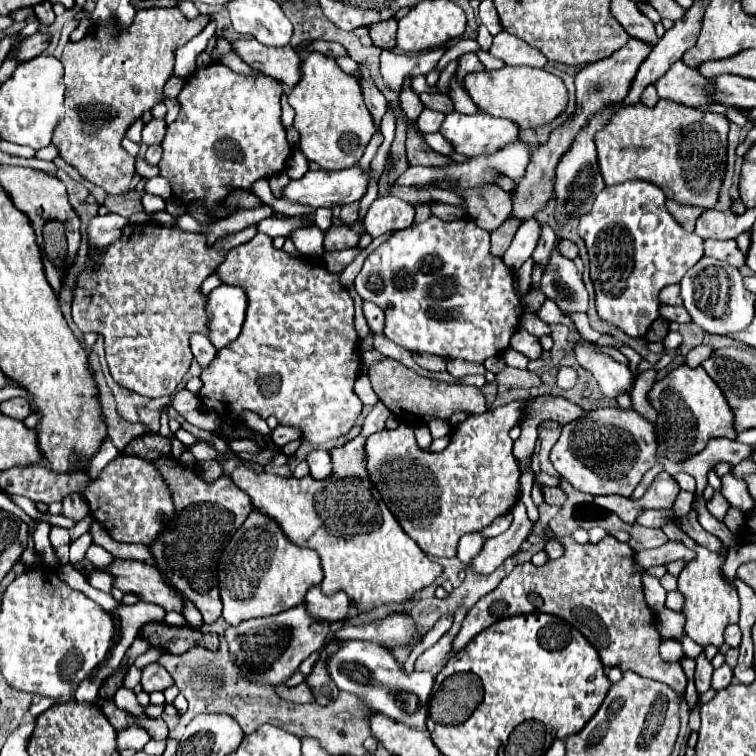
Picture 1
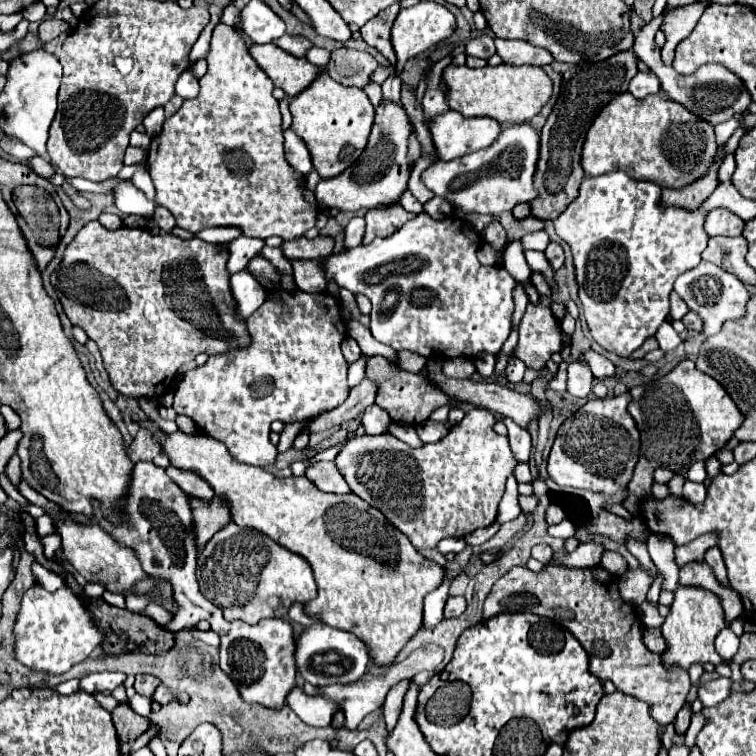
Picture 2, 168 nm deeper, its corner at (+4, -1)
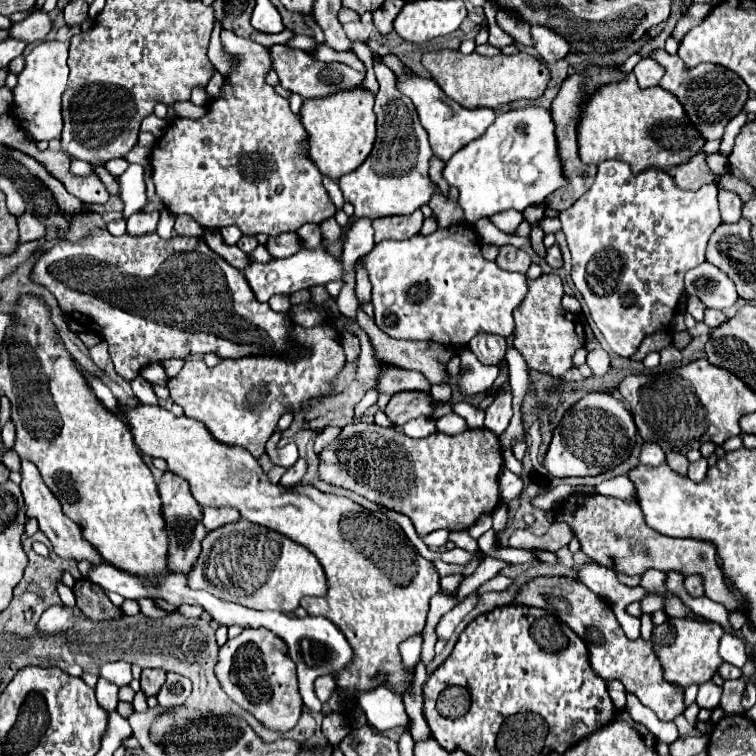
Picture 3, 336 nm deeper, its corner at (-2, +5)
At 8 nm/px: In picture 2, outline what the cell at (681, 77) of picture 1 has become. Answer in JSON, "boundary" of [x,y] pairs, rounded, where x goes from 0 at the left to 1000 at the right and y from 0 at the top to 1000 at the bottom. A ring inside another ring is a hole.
{"boundary":[[[922,3],[922,5],[911,5],[911,8],[882,16],[880,29],[874,34],[880,42],[880,50],[882,50],[880,61],[874,63],[874,74],[877,74],[880,87],[890,85],[890,71],[893,71],[896,58],[919,37],[922,24],[927,24],[933,11],[935,11],[935,3],[930,3],[930,5]]]}

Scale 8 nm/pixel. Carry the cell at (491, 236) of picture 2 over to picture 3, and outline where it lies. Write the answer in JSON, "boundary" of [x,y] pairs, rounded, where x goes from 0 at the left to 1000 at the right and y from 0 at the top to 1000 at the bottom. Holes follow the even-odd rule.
{"boundary":[[[663,325],[660,331],[660,339],[655,344],[660,349],[660,354],[671,357],[671,360],[689,360],[694,362],[700,349],[702,349],[702,341],[694,331],[689,328],[679,328],[679,325]]]}

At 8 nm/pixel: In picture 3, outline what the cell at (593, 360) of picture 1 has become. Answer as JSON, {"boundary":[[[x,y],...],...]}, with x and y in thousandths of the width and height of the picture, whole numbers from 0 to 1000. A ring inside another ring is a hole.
{"boundary":[[[634,291],[628,296],[628,307],[634,312],[634,320],[649,320],[649,323],[657,323],[657,325],[679,323],[679,325],[692,328],[700,320],[700,315],[687,315],[687,312],[673,312],[673,310],[668,312],[657,299],[652,299],[649,291]]]}

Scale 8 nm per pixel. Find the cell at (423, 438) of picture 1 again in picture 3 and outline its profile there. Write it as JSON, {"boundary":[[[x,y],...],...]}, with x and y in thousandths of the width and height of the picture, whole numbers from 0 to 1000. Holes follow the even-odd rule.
{"boundary":[[[599,545],[575,556],[575,561],[578,570],[593,575],[603,575],[618,569],[615,553],[604,550],[604,548]]]}

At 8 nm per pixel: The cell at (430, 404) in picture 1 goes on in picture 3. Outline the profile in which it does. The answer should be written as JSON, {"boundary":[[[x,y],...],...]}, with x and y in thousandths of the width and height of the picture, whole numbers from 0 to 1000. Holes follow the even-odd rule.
{"boundary":[[[528,519],[515,529],[509,548],[522,563],[533,563],[554,550],[567,553],[573,548],[573,526],[562,519]]]}

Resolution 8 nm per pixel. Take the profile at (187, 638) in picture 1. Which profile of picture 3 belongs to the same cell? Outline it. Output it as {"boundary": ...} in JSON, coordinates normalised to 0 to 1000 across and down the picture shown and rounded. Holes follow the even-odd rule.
{"boundary":[[[102,767],[97,786],[102,791],[104,807],[120,820],[139,820],[139,817],[160,815],[160,810],[142,791],[139,780],[120,772],[118,767]]]}

